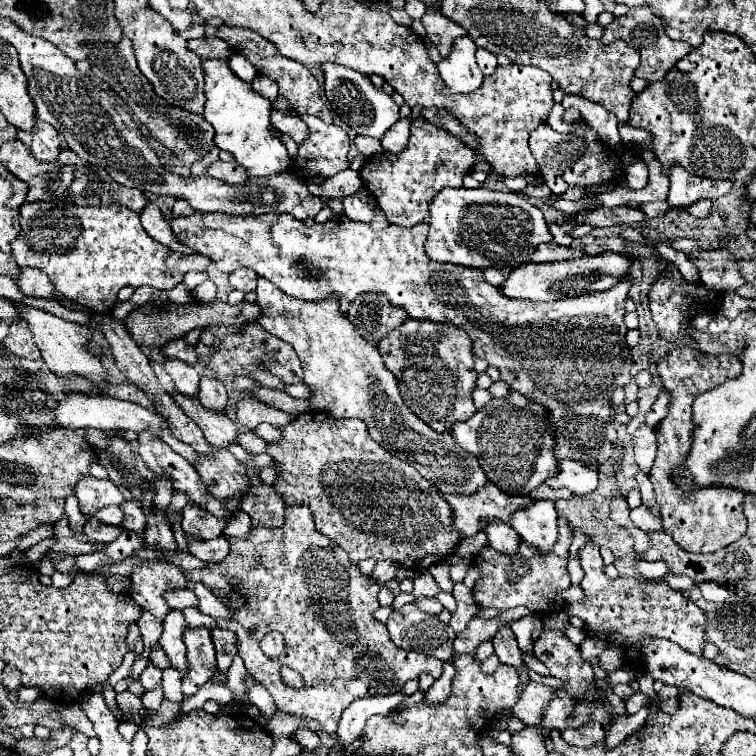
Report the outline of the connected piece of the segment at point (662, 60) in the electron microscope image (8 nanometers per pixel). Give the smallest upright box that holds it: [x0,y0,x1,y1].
[602,7,692,81]

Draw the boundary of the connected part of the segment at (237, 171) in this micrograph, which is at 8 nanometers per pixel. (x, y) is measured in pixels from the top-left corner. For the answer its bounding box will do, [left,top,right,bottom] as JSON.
[206,161,248,185]

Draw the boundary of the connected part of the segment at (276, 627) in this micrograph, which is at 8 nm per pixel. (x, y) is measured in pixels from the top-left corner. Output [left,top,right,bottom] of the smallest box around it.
[184,505,444,733]

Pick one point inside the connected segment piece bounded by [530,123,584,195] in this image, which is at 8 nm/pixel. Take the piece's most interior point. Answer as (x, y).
(553, 151)

